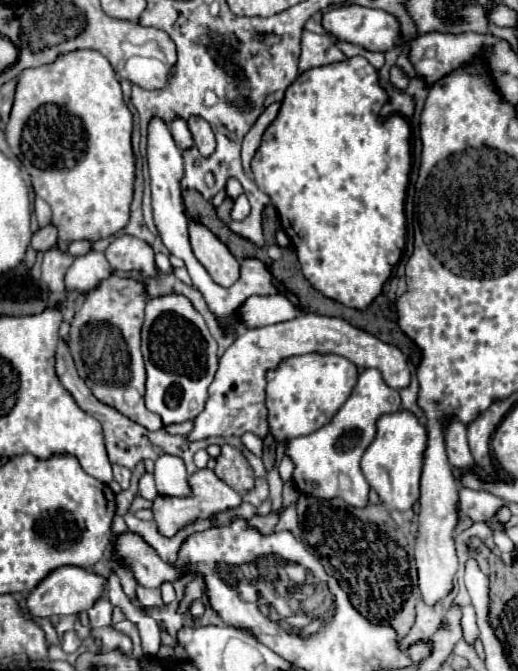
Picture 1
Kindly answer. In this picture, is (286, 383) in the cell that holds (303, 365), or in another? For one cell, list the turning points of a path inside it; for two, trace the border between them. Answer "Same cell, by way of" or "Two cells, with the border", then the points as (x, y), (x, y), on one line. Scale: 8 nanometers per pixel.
Same cell, by way of (297, 375)

